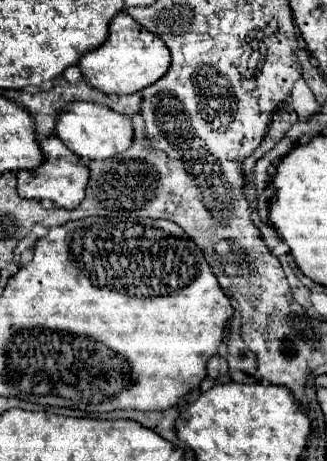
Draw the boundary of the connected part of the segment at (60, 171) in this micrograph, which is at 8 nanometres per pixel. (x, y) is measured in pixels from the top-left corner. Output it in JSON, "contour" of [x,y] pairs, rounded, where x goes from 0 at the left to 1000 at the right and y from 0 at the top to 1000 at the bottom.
{"contour":[[[135,297],[122,302],[122,323],[135,336],[128,358],[110,367],[55,371],[55,423],[73,432],[159,432],[177,449],[226,453],[257,432],[257,406],[269,397],[269,362],[251,354],[239,336],[226,336],[214,323],[202,323],[196,310],[183,310],[177,297]]]}

